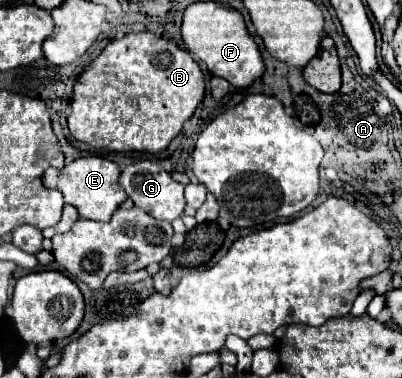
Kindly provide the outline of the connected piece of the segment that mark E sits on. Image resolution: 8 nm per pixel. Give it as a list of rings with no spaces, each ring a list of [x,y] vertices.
[[[91,154],[80,157],[80,159],[74,159],[72,163],[68,163],[60,171],[58,169],[46,169],[42,175],[42,183],[48,189],[62,191],[66,203],[76,207],[80,217],[92,219],[92,221],[108,221],[112,217],[112,213],[120,207],[120,203],[124,203],[128,197],[122,191],[118,177],[120,177],[120,169],[116,163]]]

